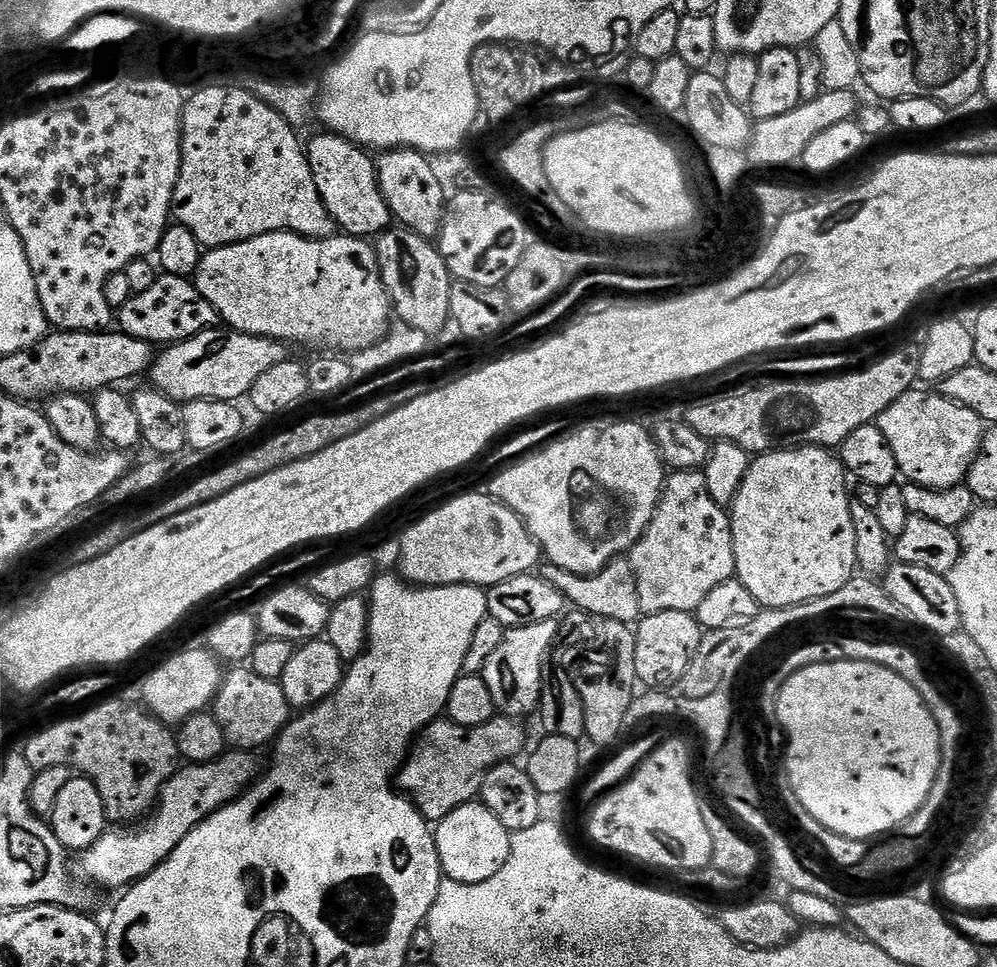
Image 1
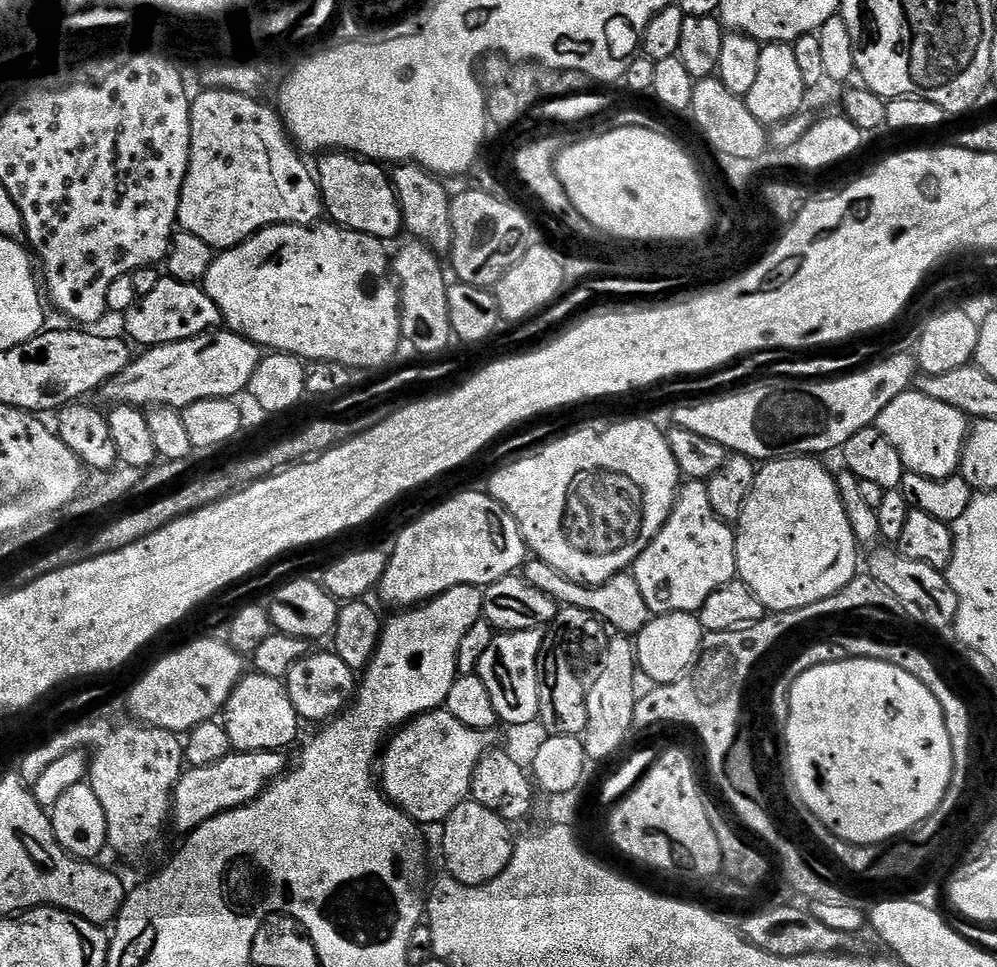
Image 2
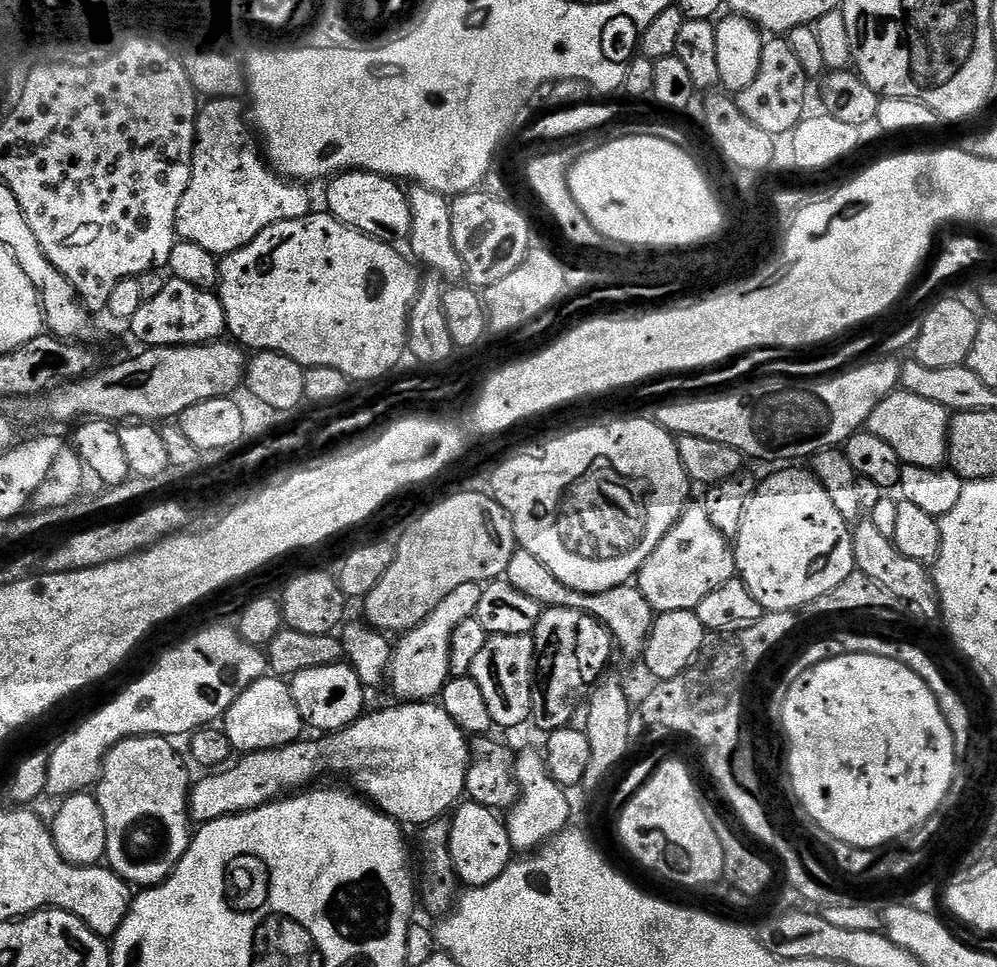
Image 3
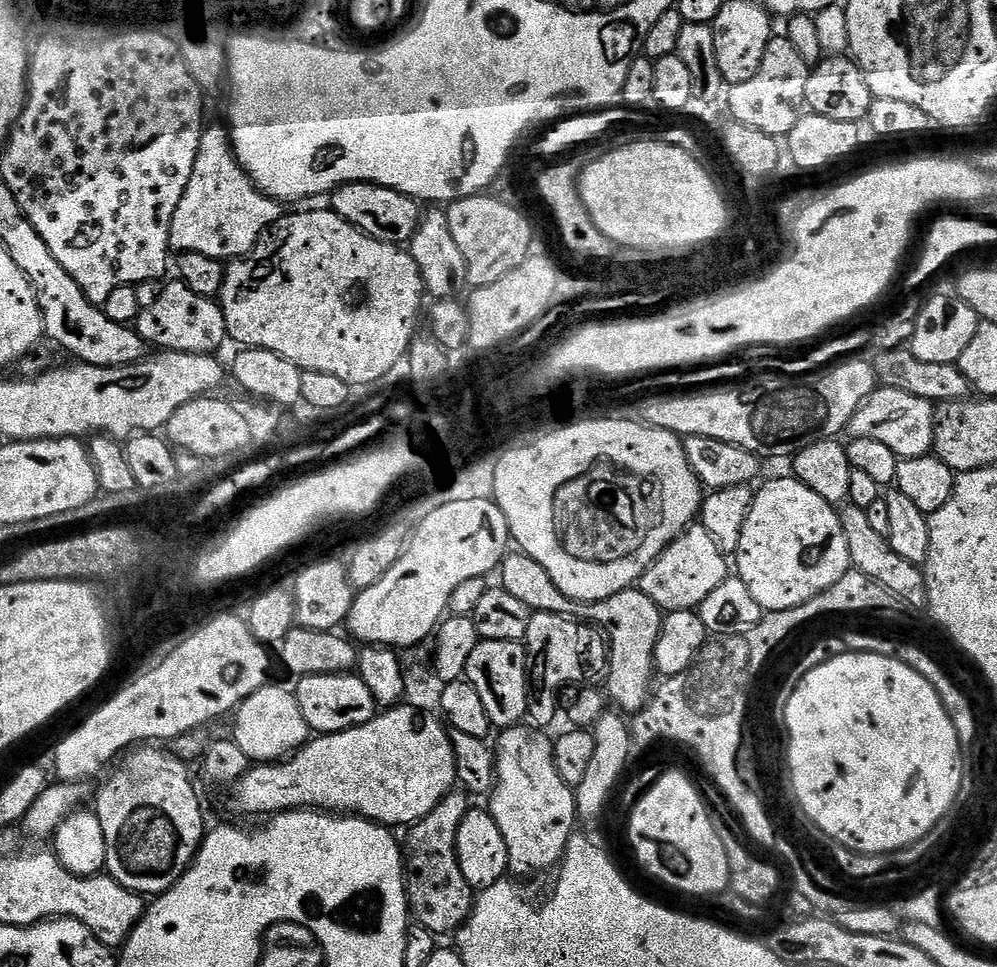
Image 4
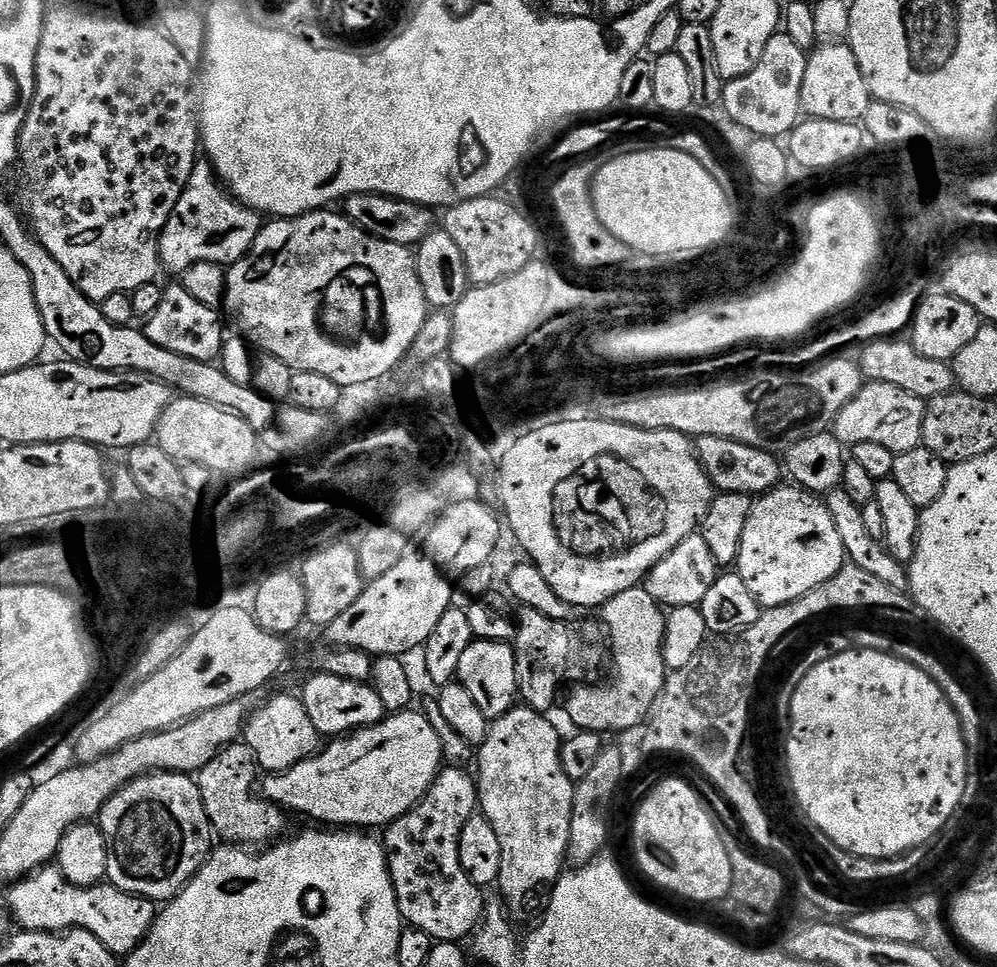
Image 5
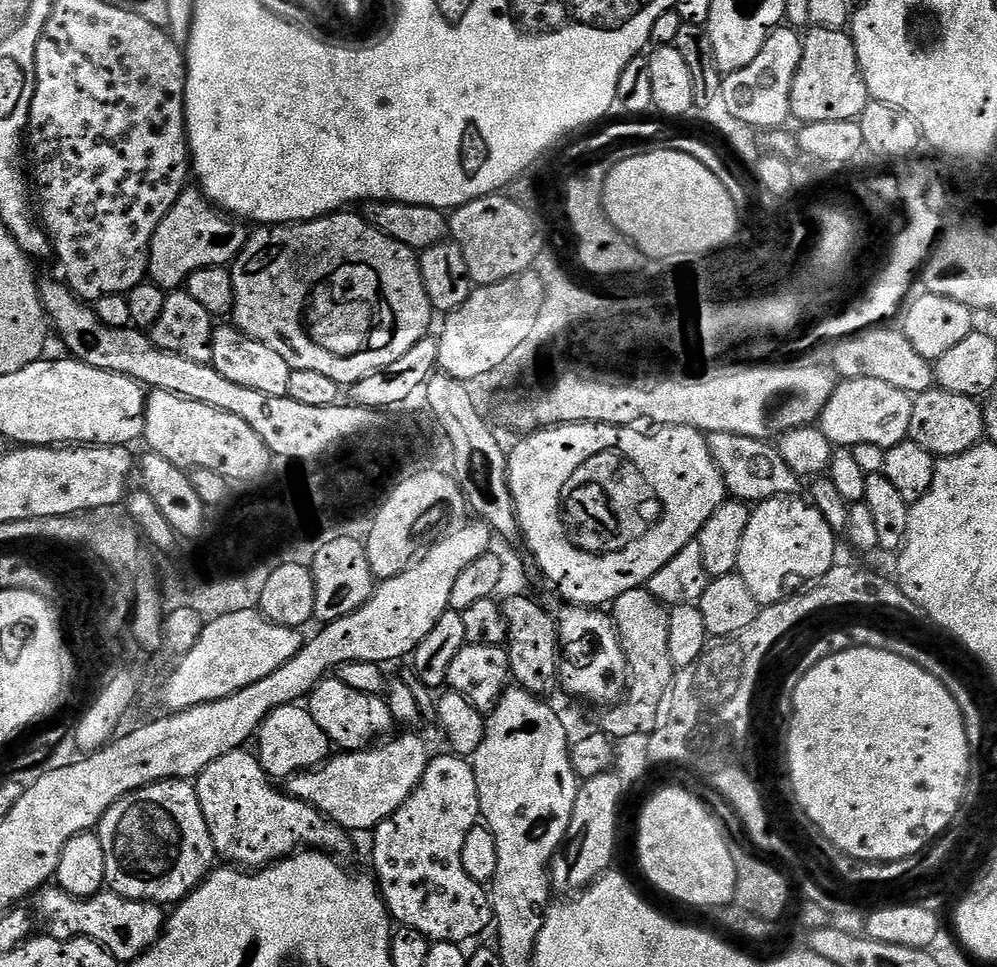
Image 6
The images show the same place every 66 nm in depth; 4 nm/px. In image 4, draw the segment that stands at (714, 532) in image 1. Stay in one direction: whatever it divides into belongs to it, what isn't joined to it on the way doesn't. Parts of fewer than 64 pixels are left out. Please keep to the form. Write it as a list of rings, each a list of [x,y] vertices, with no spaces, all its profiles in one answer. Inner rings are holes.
[[[692,522],[658,553],[656,561],[640,577],[638,587],[665,614],[690,612],[699,609],[700,604],[706,602],[706,597],[728,579],[730,564],[724,560],[727,560],[725,553],[718,550],[714,538],[710,538],[698,522]]]

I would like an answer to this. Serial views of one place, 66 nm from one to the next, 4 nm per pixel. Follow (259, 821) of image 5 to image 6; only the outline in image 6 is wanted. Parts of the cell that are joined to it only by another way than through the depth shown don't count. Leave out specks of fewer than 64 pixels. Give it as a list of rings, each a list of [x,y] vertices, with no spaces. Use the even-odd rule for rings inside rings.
[[[251,751],[231,752],[210,762],[194,783],[217,857],[229,865],[259,870],[301,850],[323,850],[344,858],[352,848],[345,829],[329,822],[311,804],[272,788],[276,786]]]

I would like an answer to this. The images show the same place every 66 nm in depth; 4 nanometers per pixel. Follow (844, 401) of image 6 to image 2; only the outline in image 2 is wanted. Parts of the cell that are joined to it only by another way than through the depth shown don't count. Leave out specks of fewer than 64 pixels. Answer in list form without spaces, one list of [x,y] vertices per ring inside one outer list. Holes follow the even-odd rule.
[[[909,390],[898,394],[898,398],[894,398],[886,410],[882,410],[874,427],[890,438],[907,471],[941,480],[957,475],[970,420],[963,412],[954,410],[954,406],[946,406],[946,402],[937,402],[935,398],[926,398],[926,394]]]

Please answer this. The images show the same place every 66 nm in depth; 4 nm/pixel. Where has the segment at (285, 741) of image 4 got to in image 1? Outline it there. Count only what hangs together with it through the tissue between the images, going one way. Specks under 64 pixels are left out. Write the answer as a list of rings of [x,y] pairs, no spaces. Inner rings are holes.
[[[236,666],[231,669],[232,673],[225,675],[220,682],[220,688],[216,691],[214,701],[214,715],[222,726],[224,739],[229,745],[240,750],[260,750],[263,744],[271,745],[276,737],[283,732],[290,719],[290,709],[286,702],[286,694],[280,689],[279,683],[270,678],[258,678],[251,667]]]

